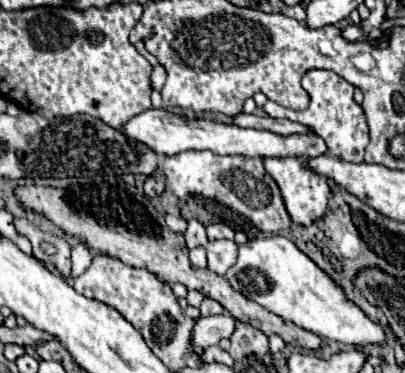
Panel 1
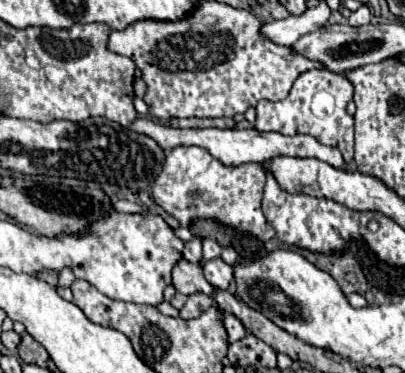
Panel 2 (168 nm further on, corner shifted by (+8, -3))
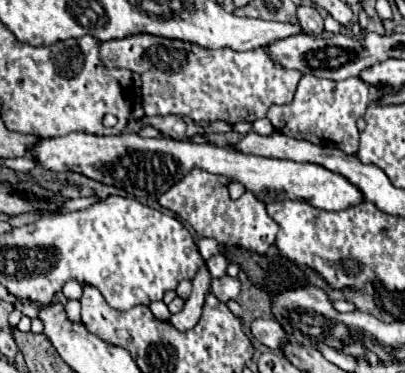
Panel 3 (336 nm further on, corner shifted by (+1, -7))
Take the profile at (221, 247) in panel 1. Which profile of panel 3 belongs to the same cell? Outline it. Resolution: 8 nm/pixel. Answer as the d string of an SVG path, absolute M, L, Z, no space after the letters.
M229 275L211 281L211 293L213 293L219 301L223 301L223 303L227 303L229 299L237 299L239 291L241 291L239 279L233 279L233 277L229 277Z

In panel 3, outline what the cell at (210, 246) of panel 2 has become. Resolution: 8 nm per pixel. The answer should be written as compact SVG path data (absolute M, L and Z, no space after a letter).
M215 255L207 261L207 269L211 273L211 277L223 277L227 273L227 259L223 255Z

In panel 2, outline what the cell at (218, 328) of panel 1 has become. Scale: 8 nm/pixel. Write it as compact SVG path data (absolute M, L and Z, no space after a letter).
M224 313L224 329L228 331L228 341L230 343L234 343L234 341L238 341L238 339L242 339L246 335L244 325L230 313Z

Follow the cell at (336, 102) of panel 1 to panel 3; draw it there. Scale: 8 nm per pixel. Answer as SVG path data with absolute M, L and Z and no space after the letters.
M303 75L295 97L287 105L271 105L267 119L273 127L285 135L295 139L307 139L315 145L331 145L339 147L341 151L353 155L359 147L359 131L355 127L357 117L365 115L369 105L369 87L359 79L351 77L345 81L331 81L319 79L315 75Z

